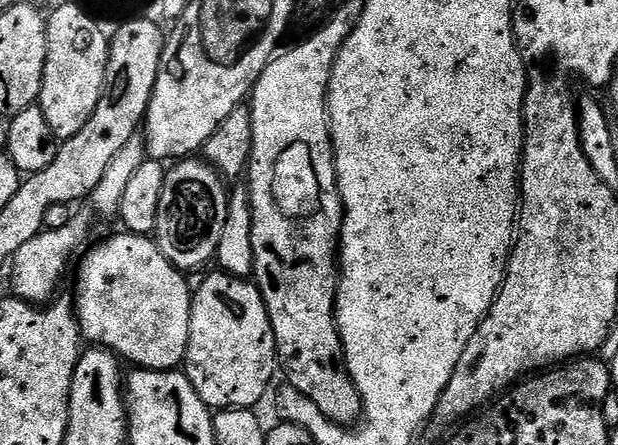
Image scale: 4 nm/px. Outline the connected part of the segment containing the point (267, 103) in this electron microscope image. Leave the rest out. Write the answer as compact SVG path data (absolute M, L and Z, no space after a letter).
M305 40L300 43L298 50L278 53L272 62L267 64L265 71L259 76L251 91L251 101L248 103L253 125L253 147L249 157L247 171L247 187L249 190L250 208L253 212L251 224L251 248L254 249L252 277L255 279L257 291L263 296L265 307L269 313L269 328L275 336L277 357L280 373L285 373L288 385L301 393L303 398L311 400L327 420L340 426L352 427L362 417L363 407L357 385L345 365L345 349L337 331L337 280L339 277L339 247L341 244L341 225L345 219L345 205L341 202L341 193L337 187L337 170L333 159L333 137L329 134L329 116L327 103L329 101L329 78L333 75L333 62L337 58L337 50L322 44L317 40Z

